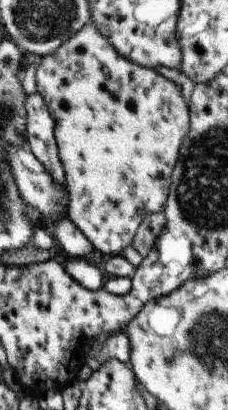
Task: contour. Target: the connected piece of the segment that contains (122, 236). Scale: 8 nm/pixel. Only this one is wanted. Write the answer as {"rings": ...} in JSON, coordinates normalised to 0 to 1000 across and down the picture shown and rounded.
{"rings":[[[386,56],[276,102],[228,132],[175,137],[175,154],[154,161],[158,220],[202,251],[219,283],[237,293],[232,329],[241,337],[246,371],[281,417],[281,454],[294,468],[294,534],[351,561],[377,585],[461,622],[522,624],[535,607],[575,595],[579,578],[605,549],[645,522],[706,517],[741,471],[746,427],[803,349],[807,329],[829,310],[829,263],[798,241],[789,207],[702,185],[671,166],[601,159],[548,144],[509,127],[509,120],[443,85],[412,56]]]}

